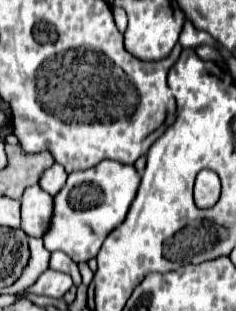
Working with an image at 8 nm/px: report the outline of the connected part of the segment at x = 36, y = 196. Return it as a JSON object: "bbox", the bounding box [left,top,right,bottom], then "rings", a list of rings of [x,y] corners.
{"bbox":[20,186,54,238],"rings":[[[32,186],[24,192],[20,202],[22,202],[22,230],[32,238],[42,238],[48,232],[54,214],[54,198],[40,186]]]}

